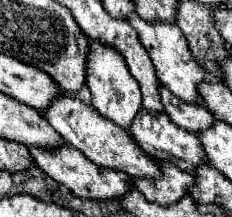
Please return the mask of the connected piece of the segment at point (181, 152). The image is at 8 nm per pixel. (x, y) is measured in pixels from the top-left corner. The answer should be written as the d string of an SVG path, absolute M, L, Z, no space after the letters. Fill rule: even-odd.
M142 110L140 116L136 116L136 120L132 122L130 134L134 136L134 140L138 140L138 146L146 150L146 154L150 154L156 160L170 162L170 164L178 166L180 170L184 170L192 176L196 174L196 168L200 164L206 164L206 160L208 160L198 136L192 134L192 132L186 132L182 128L176 128L176 124L172 124L166 114L156 114L156 112Z

